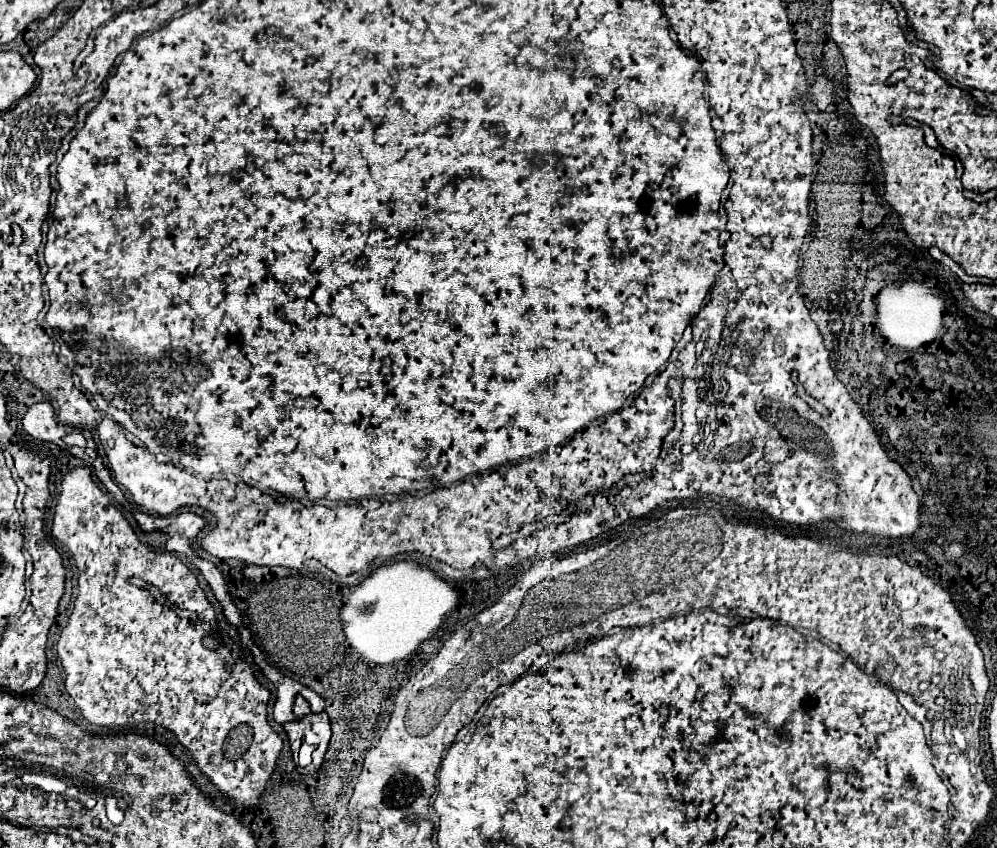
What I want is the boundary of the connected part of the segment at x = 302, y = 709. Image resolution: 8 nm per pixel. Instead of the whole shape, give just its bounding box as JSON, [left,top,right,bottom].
[284,696,330,774]

